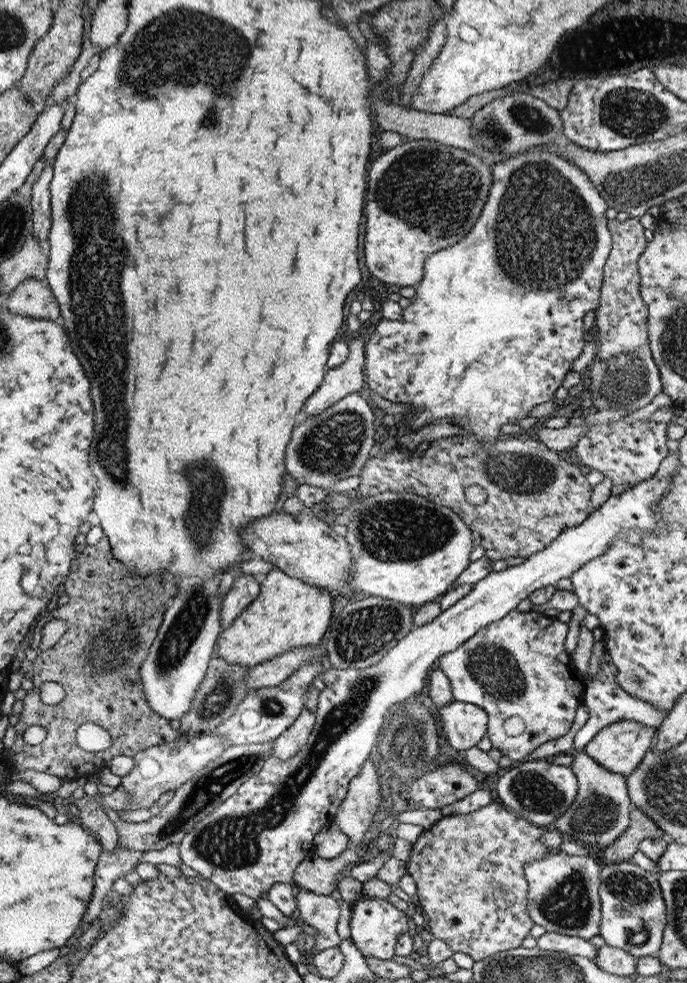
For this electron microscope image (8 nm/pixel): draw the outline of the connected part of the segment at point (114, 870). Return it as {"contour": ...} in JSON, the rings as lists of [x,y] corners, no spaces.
{"contour":[[[116,846],[114,849],[114,853],[103,850],[100,854],[95,870],[92,900],[90,900],[83,916],[82,923],[84,924],[91,924],[96,921],[102,911],[102,906],[105,904],[108,892],[112,890],[112,884],[118,878],[123,878],[128,872],[132,872],[143,855],[143,852],[128,850],[128,848],[122,848],[122,846]]]}

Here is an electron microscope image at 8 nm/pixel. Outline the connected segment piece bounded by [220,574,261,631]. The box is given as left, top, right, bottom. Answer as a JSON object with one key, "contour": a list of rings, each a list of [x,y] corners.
{"contour":[[[241,574],[234,578],[234,586],[225,594],[220,609],[220,630],[226,630],[244,610],[252,604],[260,592],[261,577],[254,574]]]}

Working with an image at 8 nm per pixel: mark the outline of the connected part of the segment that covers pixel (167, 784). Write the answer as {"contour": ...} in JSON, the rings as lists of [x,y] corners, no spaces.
{"contour":[[[198,734],[192,738],[180,735],[172,742],[147,748],[134,754],[134,768],[128,776],[122,778],[121,788],[126,795],[130,795],[126,807],[122,812],[132,810],[148,810],[162,794],[176,791],[184,782],[195,776],[199,770],[226,750],[224,738],[218,734]]]}

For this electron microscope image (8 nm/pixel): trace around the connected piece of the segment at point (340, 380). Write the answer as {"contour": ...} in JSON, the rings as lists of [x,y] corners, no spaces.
{"contour":[[[366,334],[360,335],[349,345],[349,355],[344,364],[327,369],[322,384],[304,403],[302,417],[312,418],[348,394],[366,392],[365,362]]]}

